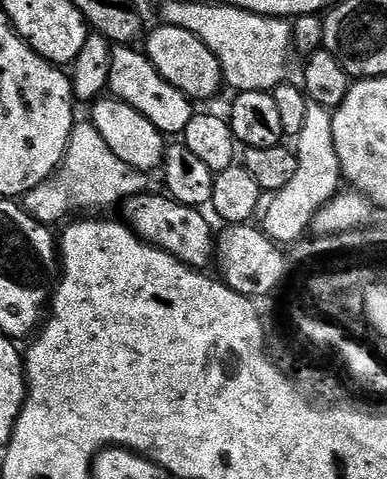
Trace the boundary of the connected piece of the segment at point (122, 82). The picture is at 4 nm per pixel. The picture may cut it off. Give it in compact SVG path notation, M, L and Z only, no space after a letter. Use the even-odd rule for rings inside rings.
M119 45L113 50L113 65L109 69L109 91L112 96L137 109L141 117L145 117L158 131L162 131L164 136L179 137L183 130L189 125L189 121L197 113L193 106L193 100L181 89L173 89L161 73L151 62L147 60L146 54L142 50L131 45Z

